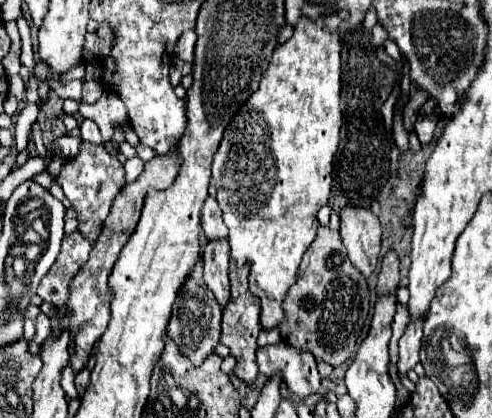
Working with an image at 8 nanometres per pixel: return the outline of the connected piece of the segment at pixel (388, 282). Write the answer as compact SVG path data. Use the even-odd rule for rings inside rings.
M388 251L384 255L382 269L380 269L380 275L378 275L378 285L376 285L378 297L394 295L394 291L398 287L398 281L400 281L400 275L398 275L398 255L394 251Z

